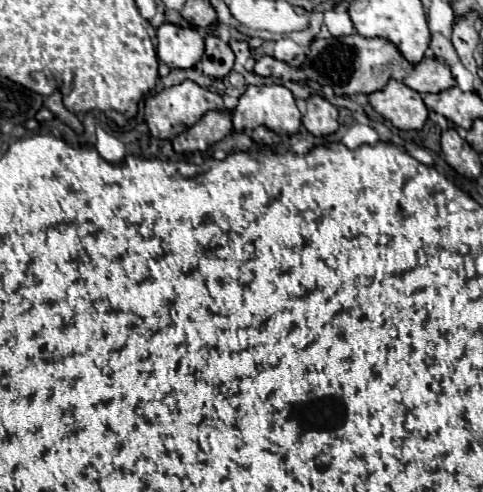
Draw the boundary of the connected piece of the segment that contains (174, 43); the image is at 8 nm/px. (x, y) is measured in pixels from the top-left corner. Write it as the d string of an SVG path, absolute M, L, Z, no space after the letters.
M165 22L157 28L157 40L159 60L171 68L193 68L205 52L203 36L191 26L183 28Z

